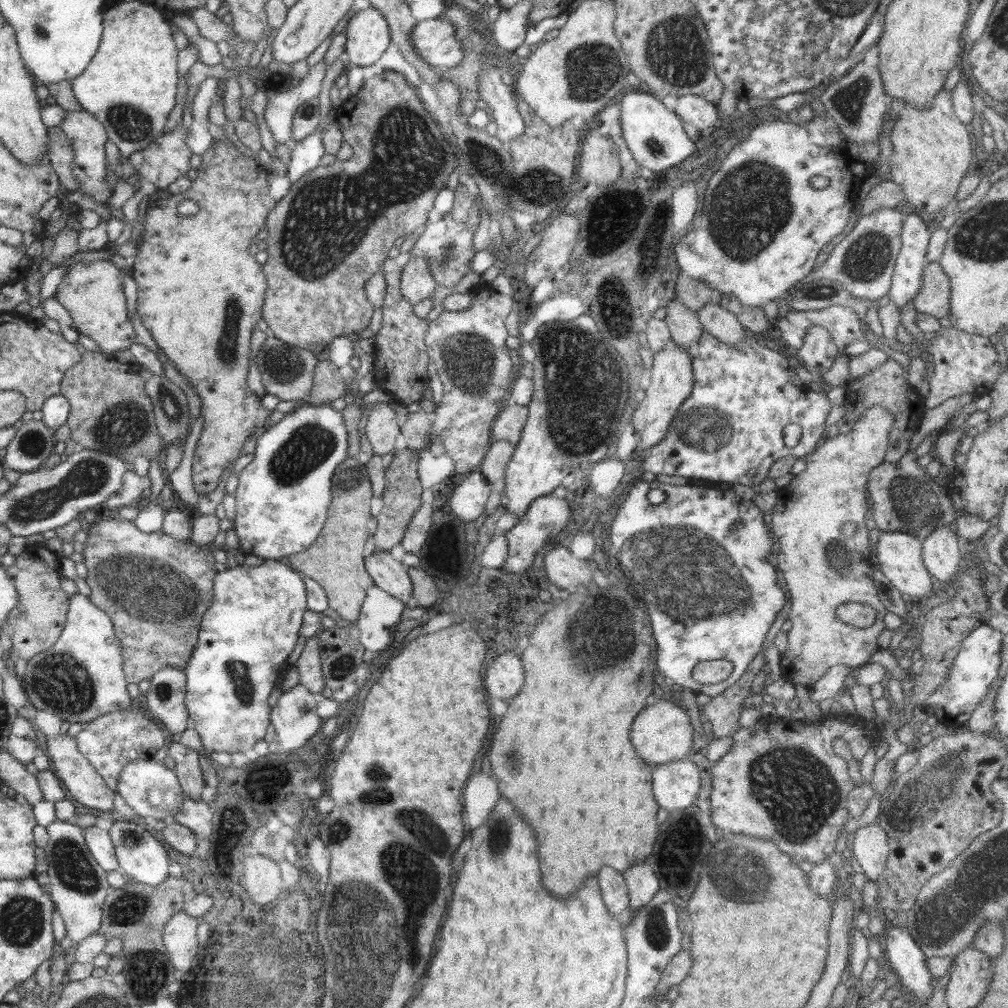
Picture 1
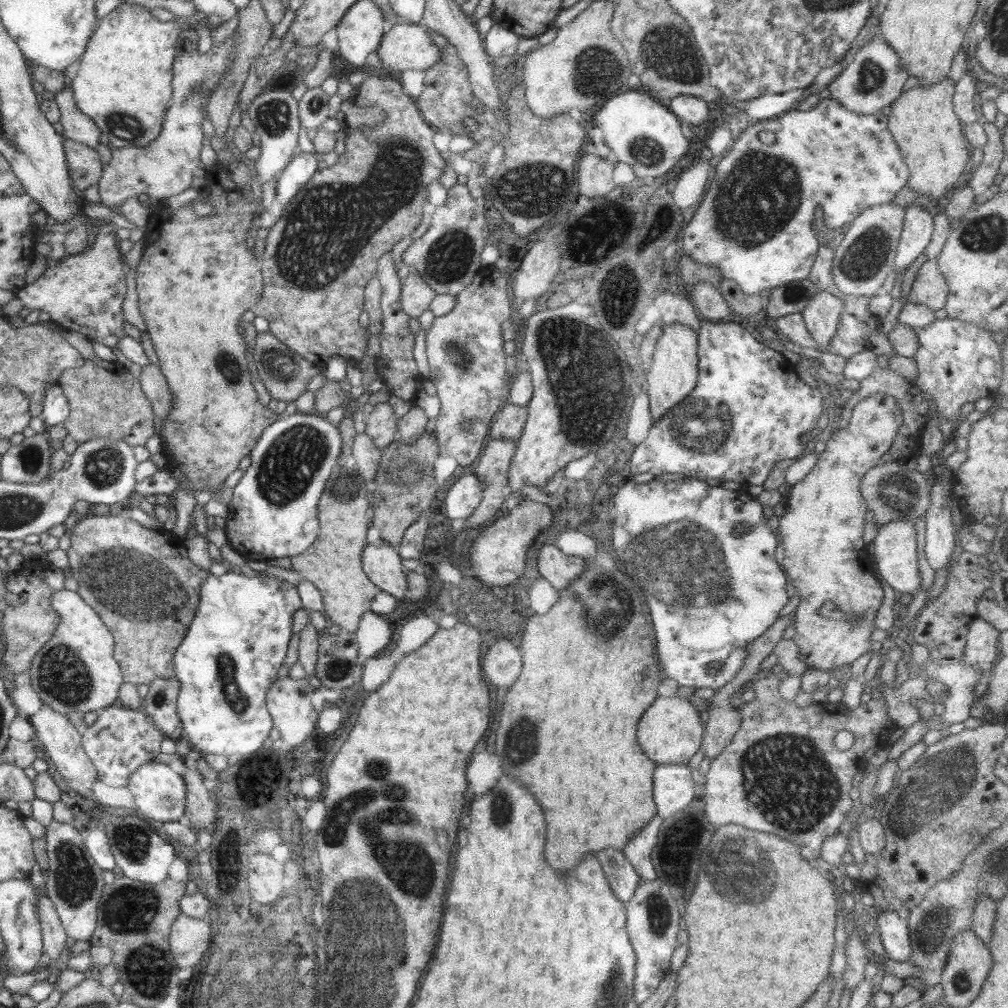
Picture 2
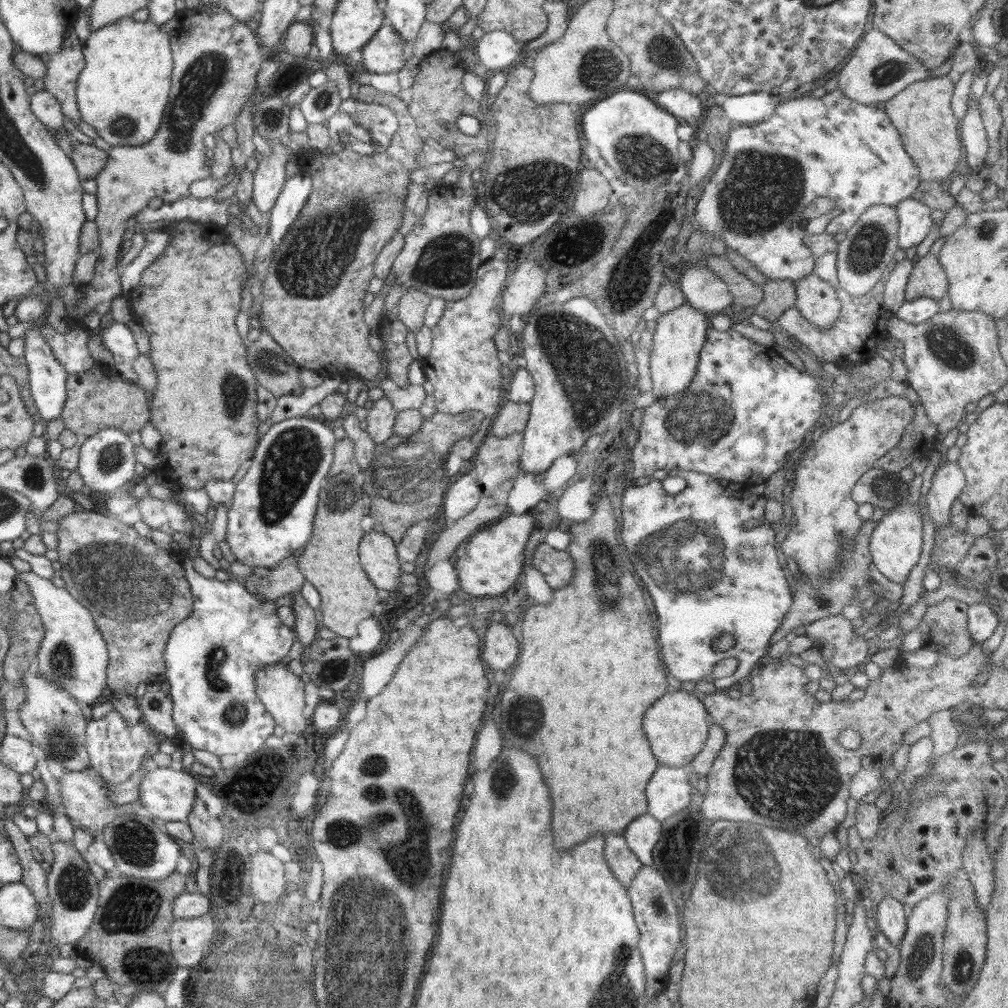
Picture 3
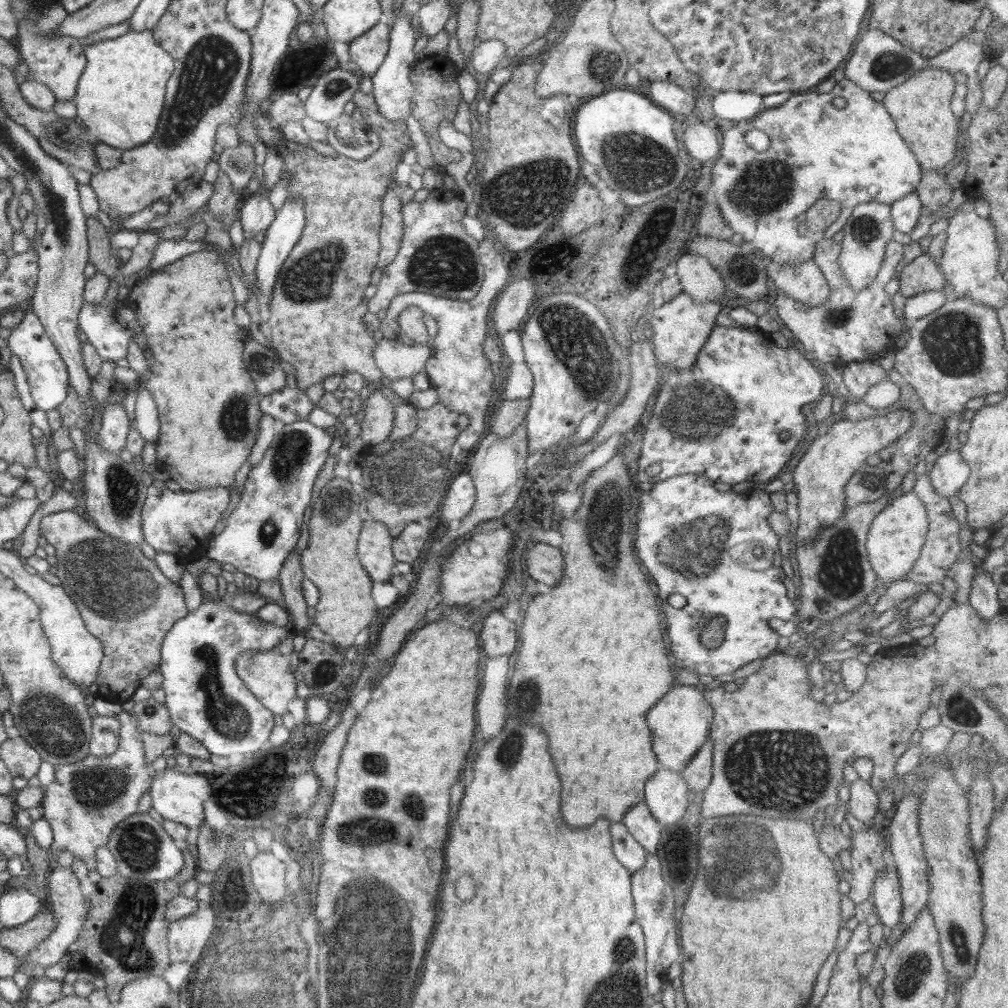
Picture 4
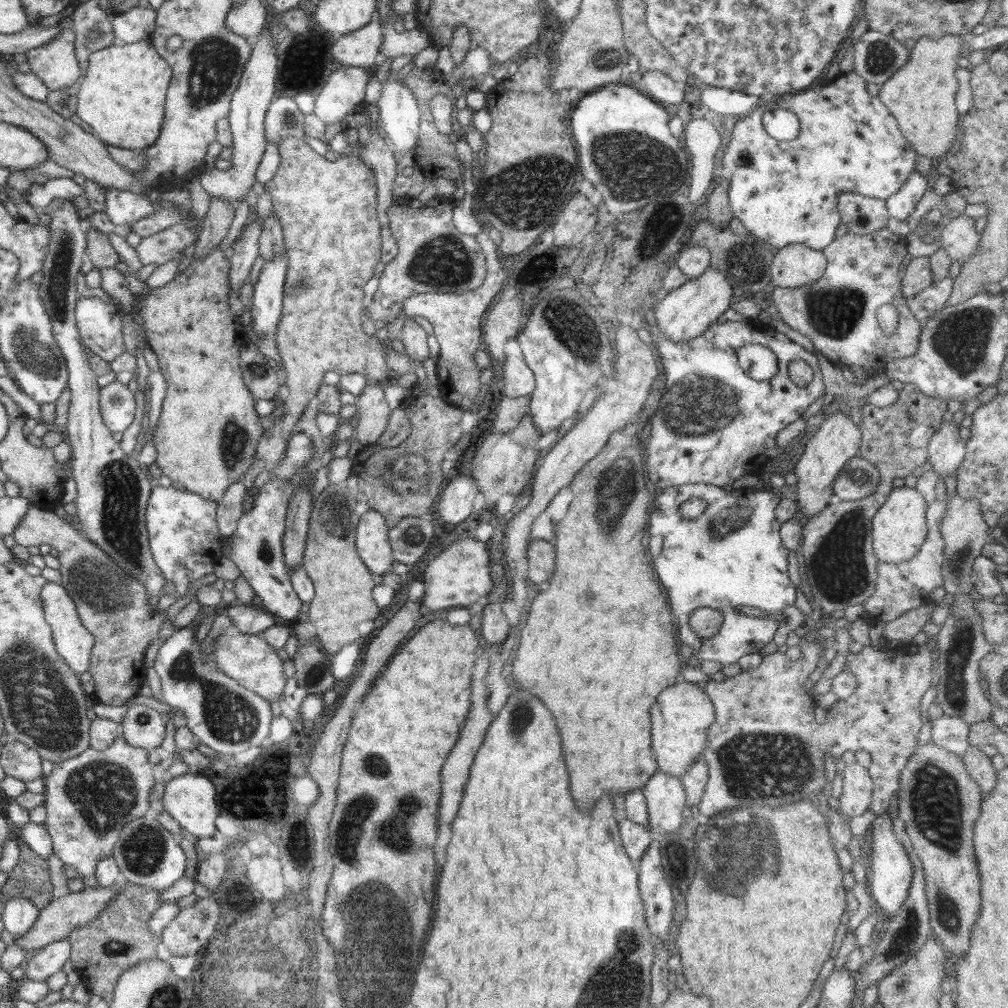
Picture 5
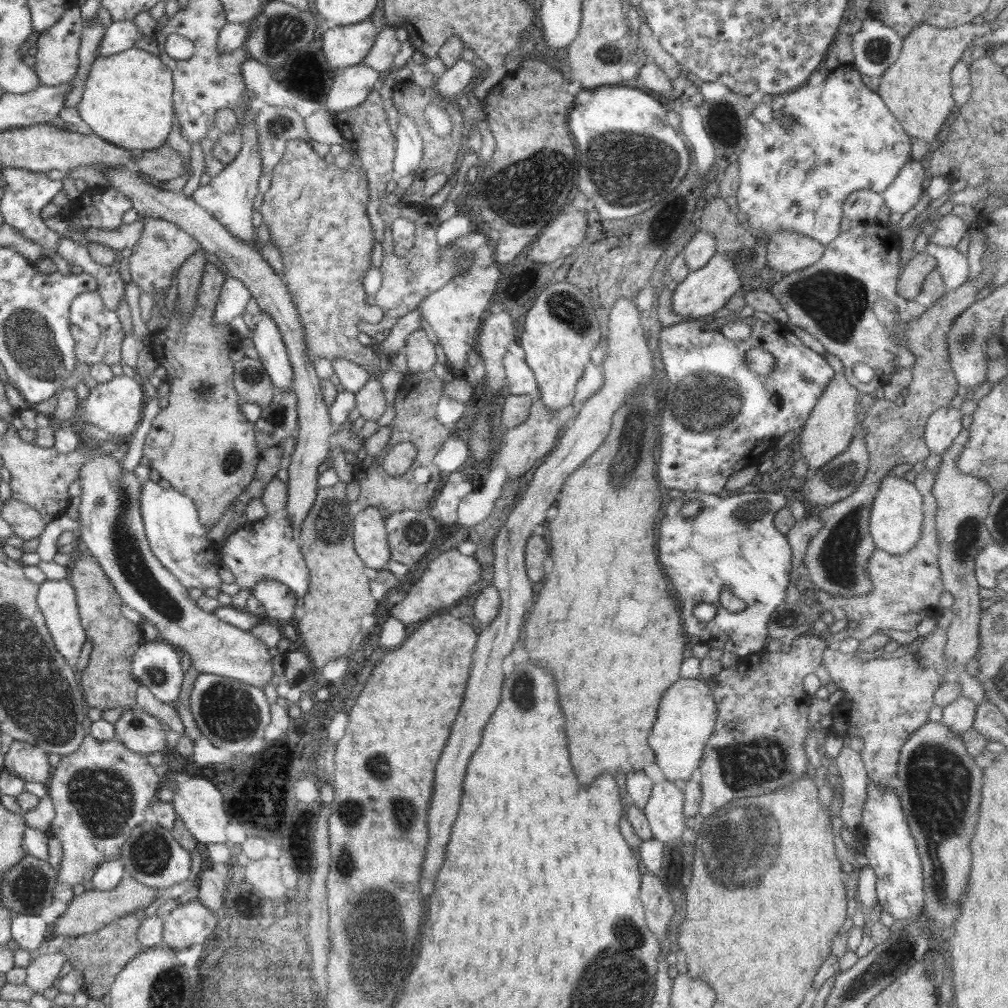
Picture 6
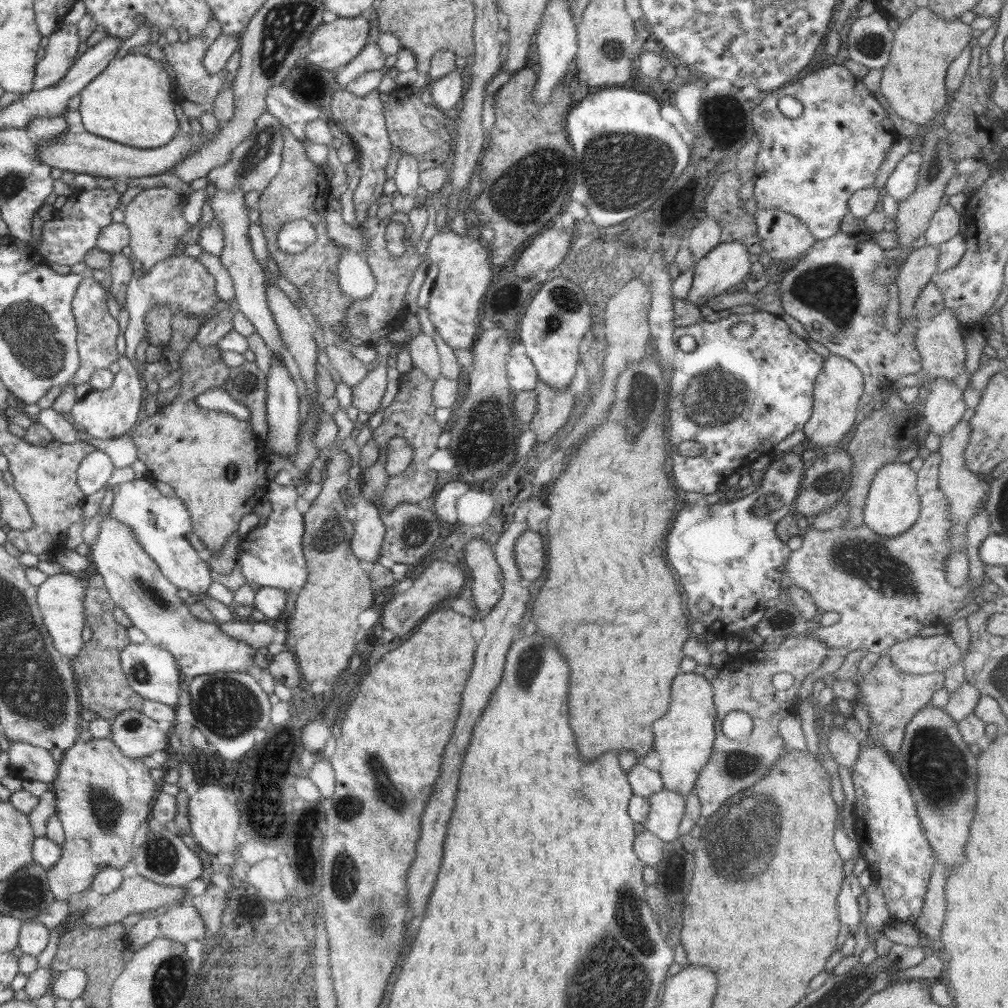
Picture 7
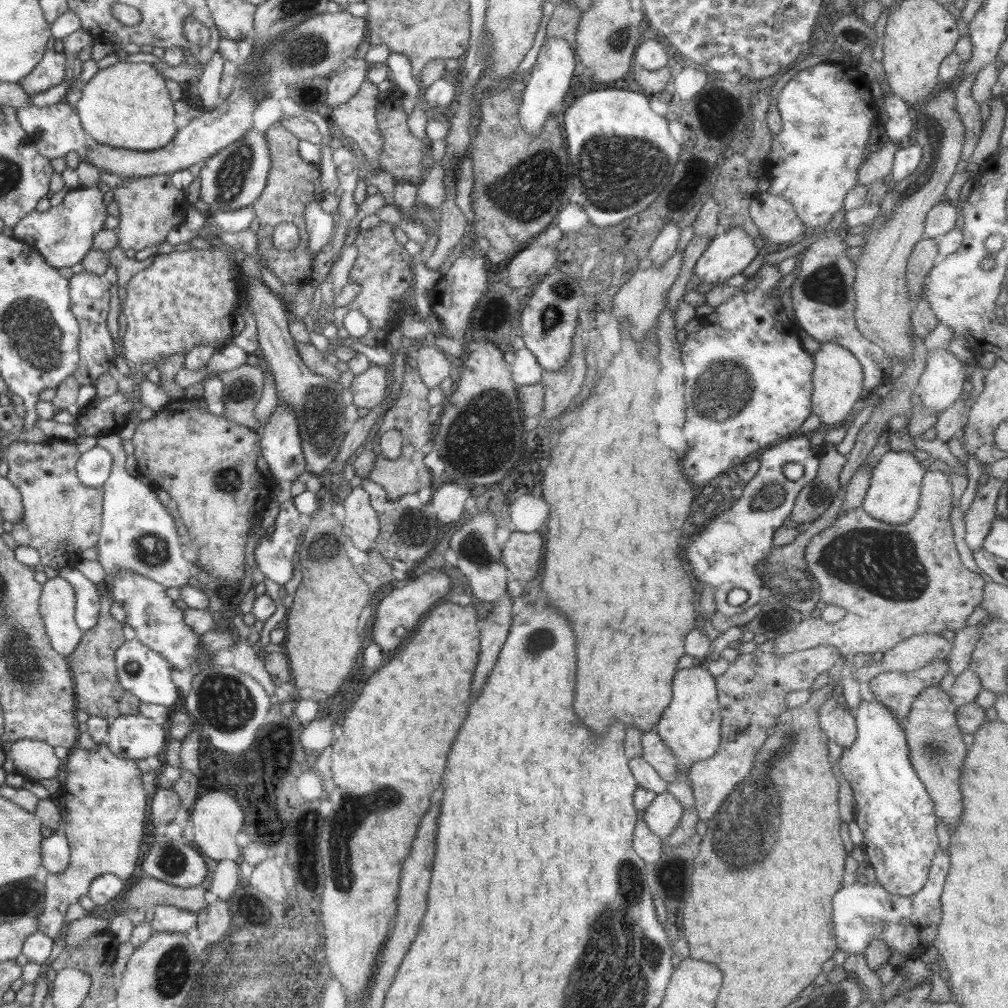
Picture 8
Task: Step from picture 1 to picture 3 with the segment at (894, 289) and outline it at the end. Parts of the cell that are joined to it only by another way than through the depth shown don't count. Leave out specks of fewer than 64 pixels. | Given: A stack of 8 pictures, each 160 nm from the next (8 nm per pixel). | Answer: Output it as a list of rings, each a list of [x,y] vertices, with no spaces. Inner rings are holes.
[[[912,198],[902,200],[895,210],[898,214],[897,243],[899,248],[906,250],[911,246],[920,245],[930,232],[933,211],[922,202]]]

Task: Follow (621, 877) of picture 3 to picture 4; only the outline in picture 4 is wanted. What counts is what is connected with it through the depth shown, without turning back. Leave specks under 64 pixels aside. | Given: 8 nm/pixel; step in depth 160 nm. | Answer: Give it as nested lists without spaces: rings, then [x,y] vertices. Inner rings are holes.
[[[622,821],[610,826],[612,850],[614,856],[631,872],[636,872],[644,866],[647,852],[641,844],[628,832]]]

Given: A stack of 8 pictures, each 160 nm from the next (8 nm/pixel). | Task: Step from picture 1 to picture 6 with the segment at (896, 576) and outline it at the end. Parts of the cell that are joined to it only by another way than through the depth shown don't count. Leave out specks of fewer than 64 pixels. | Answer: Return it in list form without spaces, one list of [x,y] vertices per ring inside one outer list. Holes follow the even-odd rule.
[[[892,472],[888,473],[882,478],[874,502],[871,502],[869,531],[875,546],[888,554],[906,554],[918,542],[923,522],[923,498],[915,484]]]

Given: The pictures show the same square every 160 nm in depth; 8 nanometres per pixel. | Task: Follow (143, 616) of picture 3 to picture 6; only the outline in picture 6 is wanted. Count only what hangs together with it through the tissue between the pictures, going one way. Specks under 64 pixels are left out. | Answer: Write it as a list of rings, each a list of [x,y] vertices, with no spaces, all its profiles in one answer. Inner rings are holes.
[[[14,497],[3,504],[1,516],[11,526],[13,534],[24,541],[38,539],[46,526],[35,508]],[[79,547],[72,556],[72,565],[68,568],[67,579],[72,583],[75,590],[80,623],[84,628],[87,638],[92,641],[92,653],[87,666],[82,666],[82,673],[79,675],[81,690],[88,707],[95,706],[100,710],[110,708],[122,708],[122,710],[136,708],[135,696],[139,688],[137,679],[132,675],[131,662],[136,654],[136,650],[144,645],[142,628],[133,624],[122,615],[121,608],[123,602],[110,579],[103,573],[98,561],[88,553],[87,550]]]

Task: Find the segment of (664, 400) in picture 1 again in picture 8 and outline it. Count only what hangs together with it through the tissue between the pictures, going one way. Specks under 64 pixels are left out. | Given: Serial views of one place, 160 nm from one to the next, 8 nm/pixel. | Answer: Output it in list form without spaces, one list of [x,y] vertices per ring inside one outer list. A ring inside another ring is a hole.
[[[741,227],[722,230],[709,242],[694,267],[701,287],[724,285],[735,274],[742,273],[758,255],[759,242]]]

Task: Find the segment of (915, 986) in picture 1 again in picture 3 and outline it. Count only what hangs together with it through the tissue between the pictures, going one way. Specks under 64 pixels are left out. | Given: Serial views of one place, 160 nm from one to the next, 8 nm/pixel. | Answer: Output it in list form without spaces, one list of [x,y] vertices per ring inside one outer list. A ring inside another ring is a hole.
[[[884,897],[876,903],[876,914],[879,926],[877,931],[884,933],[899,948],[906,932],[907,918],[904,916],[903,904],[895,898]]]

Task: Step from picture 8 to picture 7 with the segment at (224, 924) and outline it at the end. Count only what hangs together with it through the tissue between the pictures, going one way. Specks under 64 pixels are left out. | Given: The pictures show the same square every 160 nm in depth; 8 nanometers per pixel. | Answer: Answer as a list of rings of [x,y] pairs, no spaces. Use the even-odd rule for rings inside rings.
[[[208,883],[206,892],[189,898],[189,903],[202,917],[209,936],[216,934],[222,924],[222,912],[226,908],[226,894],[214,883]]]

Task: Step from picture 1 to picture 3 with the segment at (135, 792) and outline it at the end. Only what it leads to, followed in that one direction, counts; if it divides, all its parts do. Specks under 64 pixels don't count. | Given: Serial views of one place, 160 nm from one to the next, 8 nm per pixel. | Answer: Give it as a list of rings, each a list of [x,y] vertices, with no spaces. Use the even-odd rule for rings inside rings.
[[[153,765],[140,785],[143,812],[162,820],[187,822],[196,798],[196,779],[184,770]]]

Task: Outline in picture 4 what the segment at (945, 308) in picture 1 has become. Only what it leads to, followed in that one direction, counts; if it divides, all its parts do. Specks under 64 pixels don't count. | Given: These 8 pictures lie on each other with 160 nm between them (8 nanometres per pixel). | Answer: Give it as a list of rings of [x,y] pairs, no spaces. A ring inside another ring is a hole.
[[[926,253],[906,262],[899,279],[901,287],[899,291],[905,297],[926,291],[940,291],[946,283],[944,272],[939,268],[938,263]]]

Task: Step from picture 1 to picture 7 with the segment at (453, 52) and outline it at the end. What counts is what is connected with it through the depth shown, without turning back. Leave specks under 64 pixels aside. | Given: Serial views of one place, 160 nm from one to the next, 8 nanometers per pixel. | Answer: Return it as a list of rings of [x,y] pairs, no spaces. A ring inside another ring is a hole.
[[[361,16],[322,22],[308,39],[305,59],[324,70],[339,71],[366,46],[368,30],[368,19]]]

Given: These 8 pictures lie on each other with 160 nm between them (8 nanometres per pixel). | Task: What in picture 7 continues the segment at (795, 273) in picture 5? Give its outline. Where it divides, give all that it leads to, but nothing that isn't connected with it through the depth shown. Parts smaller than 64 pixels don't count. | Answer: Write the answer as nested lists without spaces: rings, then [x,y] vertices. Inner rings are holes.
[[[757,210],[754,214],[758,236],[762,239],[764,253],[772,258],[772,261],[791,262],[798,258],[800,254],[806,254],[809,248],[814,244],[815,238],[811,230],[798,218],[782,212],[782,210]]]

